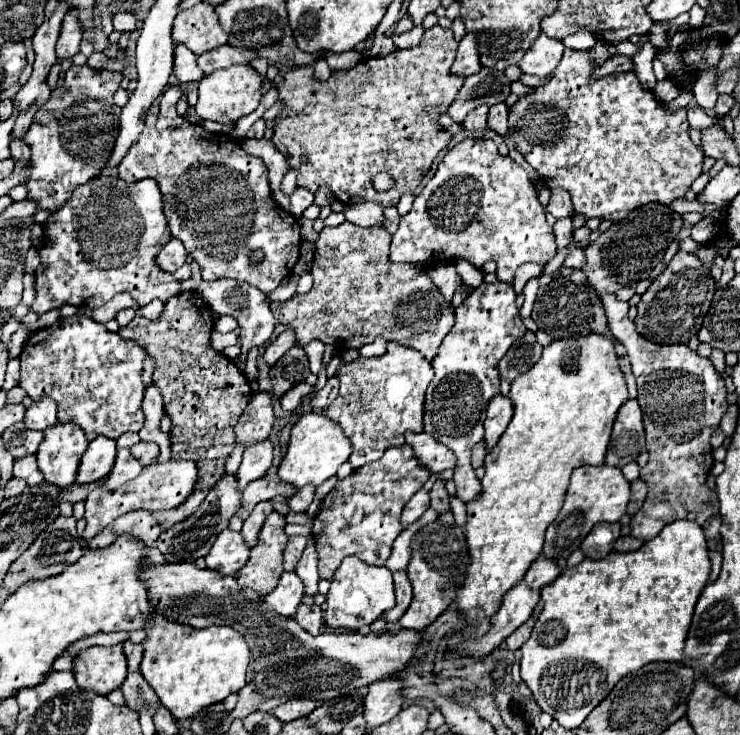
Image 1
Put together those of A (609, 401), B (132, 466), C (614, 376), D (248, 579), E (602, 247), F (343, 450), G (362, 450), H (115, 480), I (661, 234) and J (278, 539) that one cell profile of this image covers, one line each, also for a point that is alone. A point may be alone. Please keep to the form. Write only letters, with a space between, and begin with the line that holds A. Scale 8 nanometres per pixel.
A C
B H
D J
E I
F
G

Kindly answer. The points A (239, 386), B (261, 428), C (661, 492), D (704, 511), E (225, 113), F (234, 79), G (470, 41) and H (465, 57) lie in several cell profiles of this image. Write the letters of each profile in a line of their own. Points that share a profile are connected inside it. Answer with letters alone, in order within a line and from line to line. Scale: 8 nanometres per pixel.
A
B
C D
E F
G H

